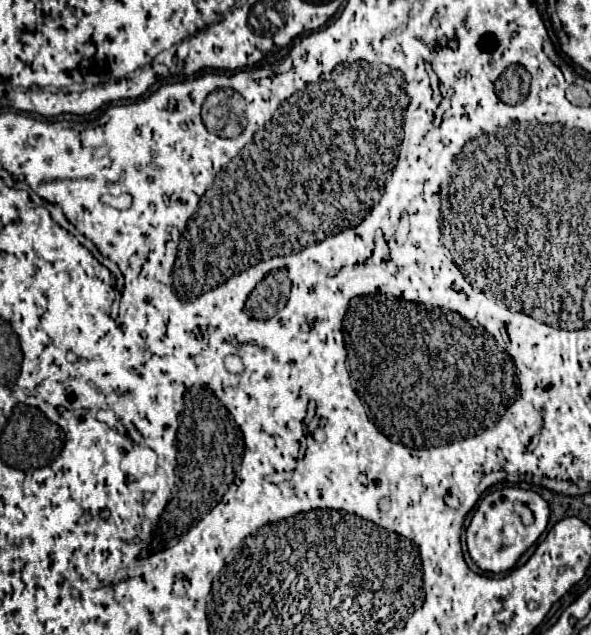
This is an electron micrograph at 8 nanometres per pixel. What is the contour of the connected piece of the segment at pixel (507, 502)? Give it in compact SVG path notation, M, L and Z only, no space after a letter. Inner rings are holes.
M517 486L491 492L481 500L481 504L475 510L475 516L473 516L473 520L465 532L469 554L471 554L473 562L485 572L493 572L493 574L507 572L515 566L519 556L537 542L537 538L545 532L547 522L549 522L549 504L537 492L523 490ZM517 500L523 502L533 512L533 524L525 526L521 522L521 516L517 512L513 512L513 504Z

